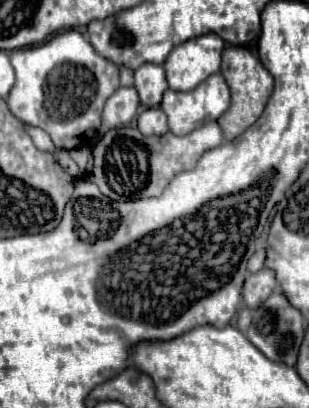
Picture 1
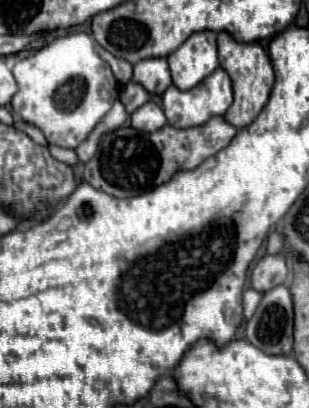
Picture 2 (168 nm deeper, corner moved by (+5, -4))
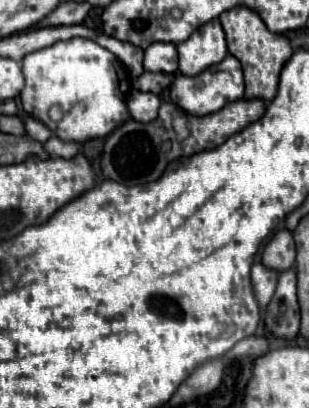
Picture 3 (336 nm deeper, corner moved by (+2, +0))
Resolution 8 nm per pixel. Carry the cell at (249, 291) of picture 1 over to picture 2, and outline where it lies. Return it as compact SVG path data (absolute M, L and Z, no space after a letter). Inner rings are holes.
M266 254L252 270L250 286L254 290L272 290L288 278L288 262L282 254Z

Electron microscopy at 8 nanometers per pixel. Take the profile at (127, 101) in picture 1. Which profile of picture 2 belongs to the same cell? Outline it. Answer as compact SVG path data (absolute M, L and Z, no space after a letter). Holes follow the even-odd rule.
M128 82L128 84L122 88L122 92L120 92L120 100L124 102L124 106L126 106L128 112L134 112L138 106L146 104L150 98L152 98L152 94L146 92L146 90L144 90L140 84L136 84L136 82Z

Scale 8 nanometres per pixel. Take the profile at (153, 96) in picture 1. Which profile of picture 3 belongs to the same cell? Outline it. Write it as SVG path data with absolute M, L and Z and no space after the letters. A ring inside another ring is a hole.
M155 42L145 50L143 68L147 72L163 72L163 74L175 74L177 72L177 50L173 44Z

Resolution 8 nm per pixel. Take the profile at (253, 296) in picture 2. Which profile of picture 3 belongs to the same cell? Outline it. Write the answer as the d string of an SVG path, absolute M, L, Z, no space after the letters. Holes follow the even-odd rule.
M253 264L251 268L251 282L253 282L253 292L255 298L259 302L261 308L265 308L275 292L275 284L277 284L277 272L265 268L263 264Z

